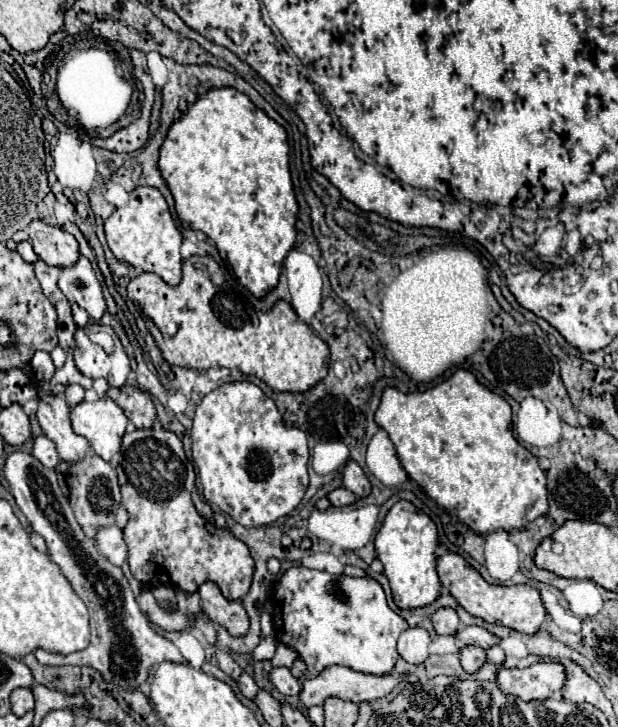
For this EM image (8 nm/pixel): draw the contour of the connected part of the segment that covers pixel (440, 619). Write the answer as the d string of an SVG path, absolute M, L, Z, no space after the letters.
M440 608L432 614L432 624L436 634L452 636L458 630L458 614L452 608Z

